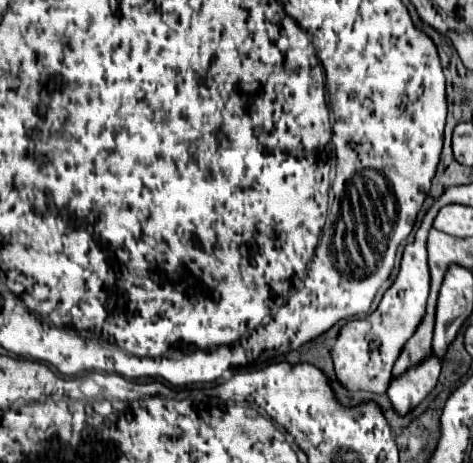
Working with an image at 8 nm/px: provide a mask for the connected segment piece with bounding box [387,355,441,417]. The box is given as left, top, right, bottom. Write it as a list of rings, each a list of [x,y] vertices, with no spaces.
[[[431,355],[427,361],[423,361],[417,367],[411,367],[407,373],[399,375],[397,379],[391,379],[387,395],[397,411],[399,417],[409,415],[437,385],[441,365],[435,355]]]

